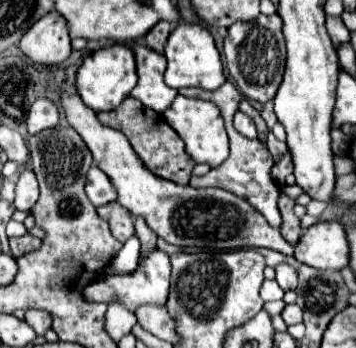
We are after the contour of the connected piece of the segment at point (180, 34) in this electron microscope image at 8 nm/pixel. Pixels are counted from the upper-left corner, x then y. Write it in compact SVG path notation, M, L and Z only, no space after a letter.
M179 23L167 39L165 57L167 57L165 83L173 89L201 87L205 91L215 91L225 83L223 65L221 65L221 57L219 57L219 51L215 47L215 41L213 41L211 33L201 25Z

